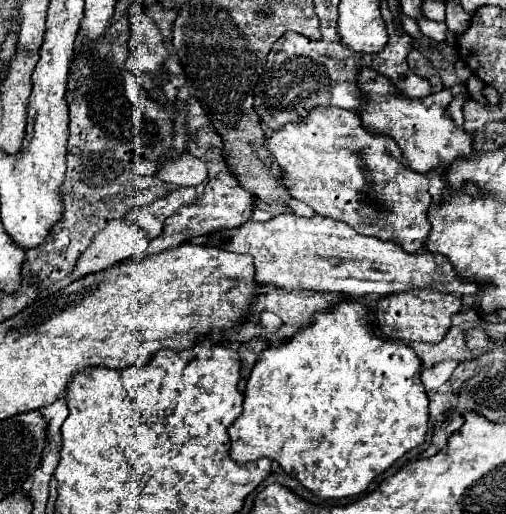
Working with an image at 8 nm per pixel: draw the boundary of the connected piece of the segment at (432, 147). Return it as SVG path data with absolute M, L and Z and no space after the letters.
M364 68L358 76L358 84L362 92L366 92L372 100L370 106L362 108L358 114L362 124L376 134L388 134L396 140L402 154L408 158L408 166L418 174L428 174L436 168L448 168L456 158L466 158L468 152L464 148L472 148L472 136L464 128L454 126L452 118L444 116L444 108L452 102L452 92L444 88L442 92L430 94L426 98L410 100L402 98L394 92L394 86L378 72Z

